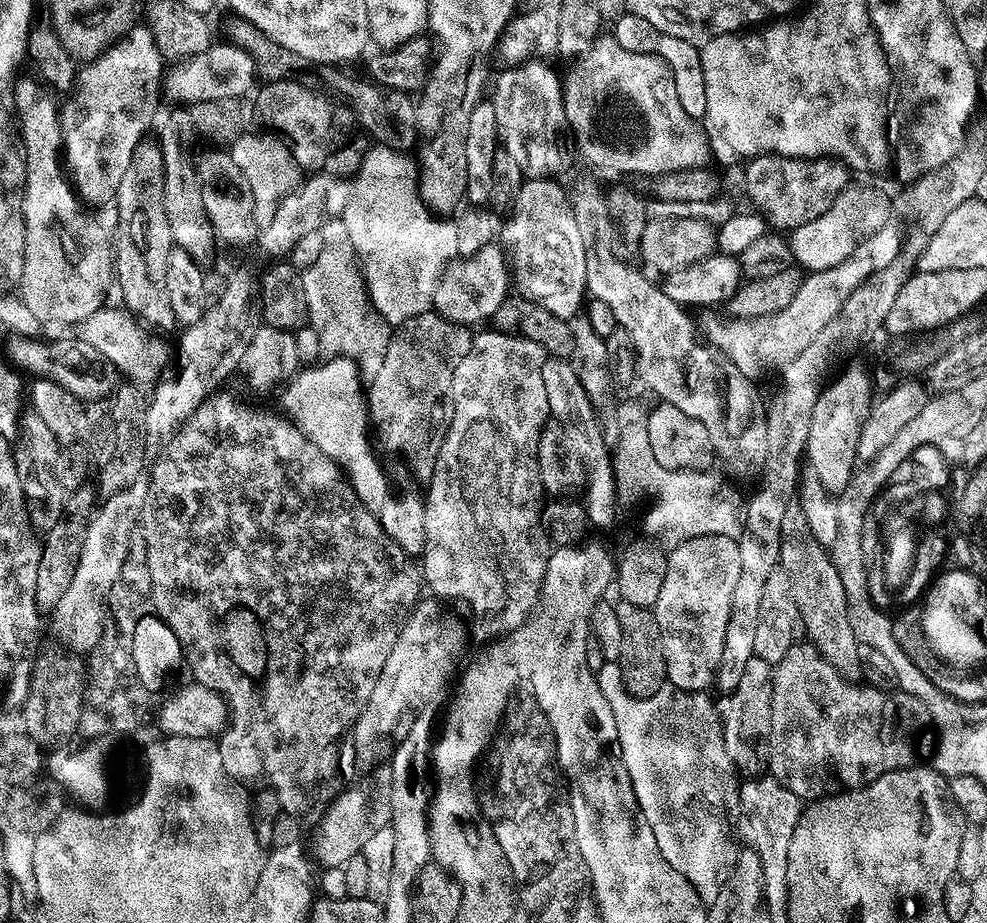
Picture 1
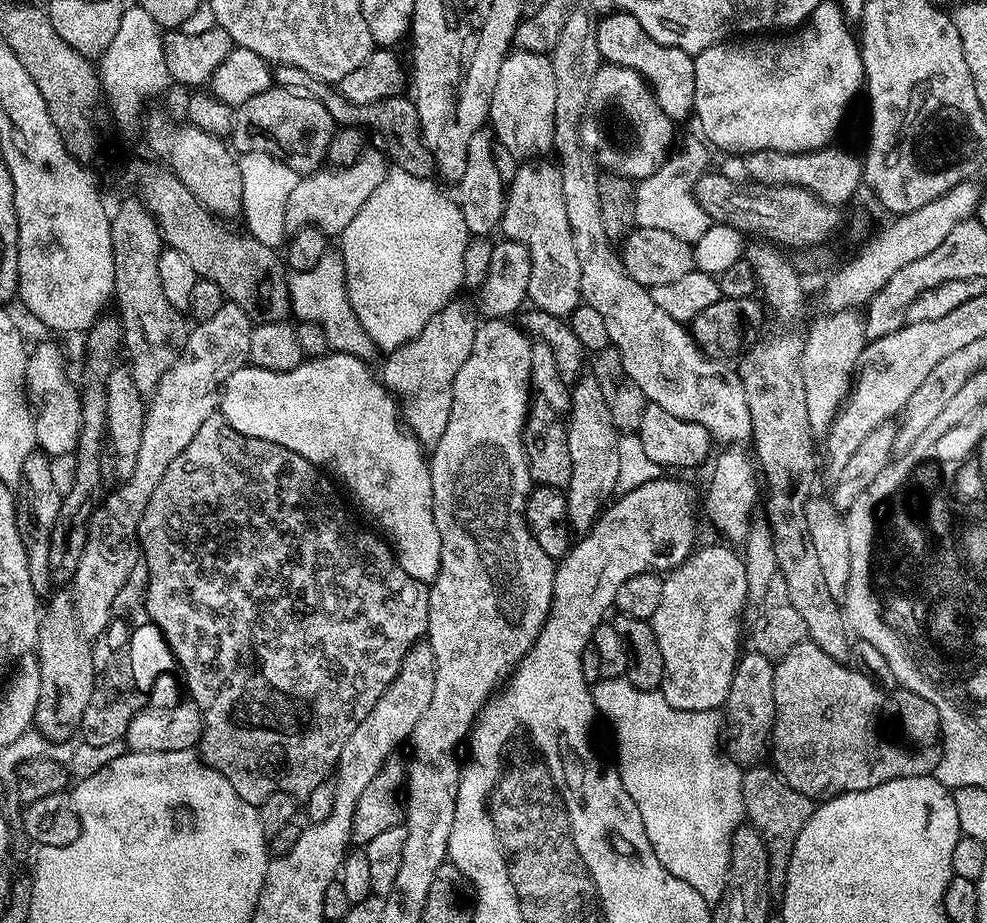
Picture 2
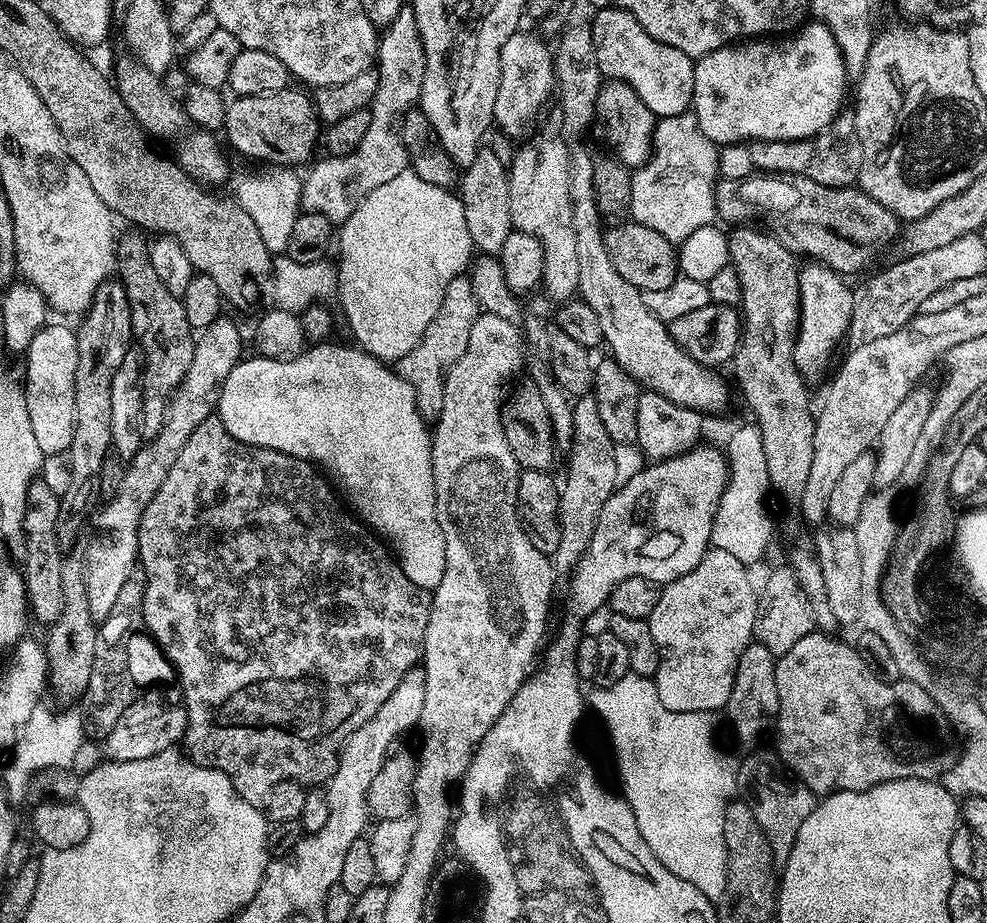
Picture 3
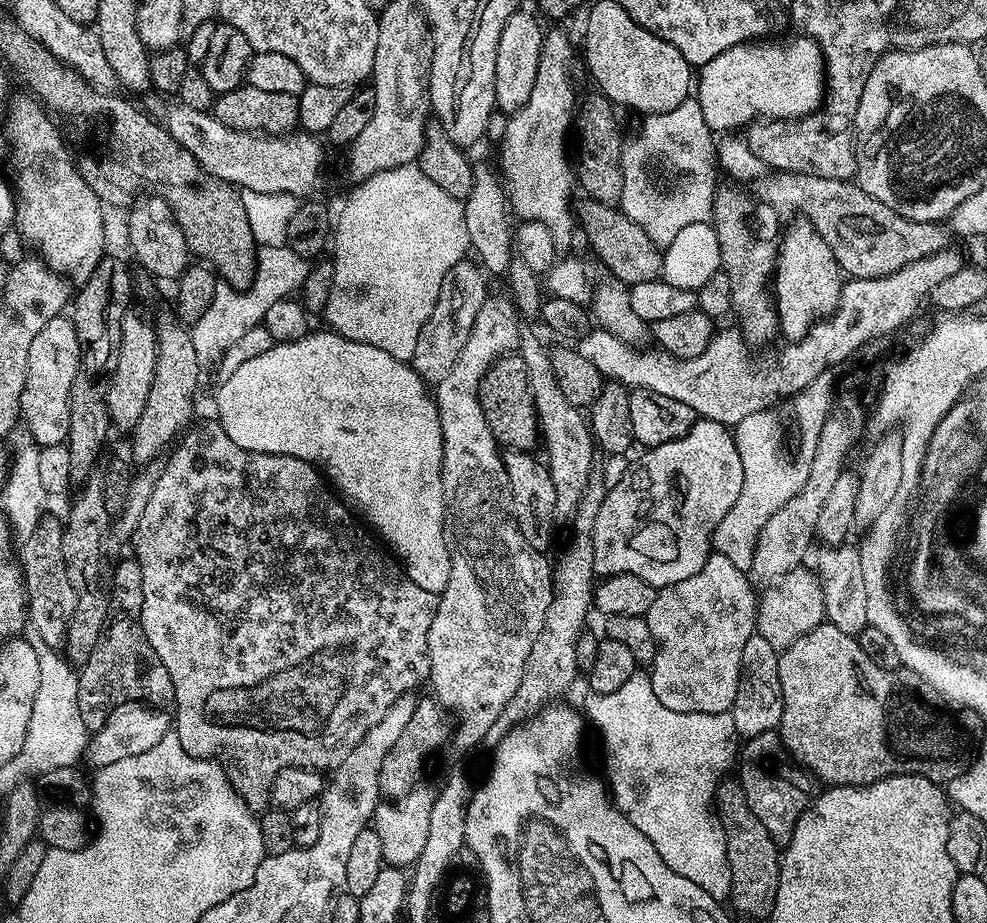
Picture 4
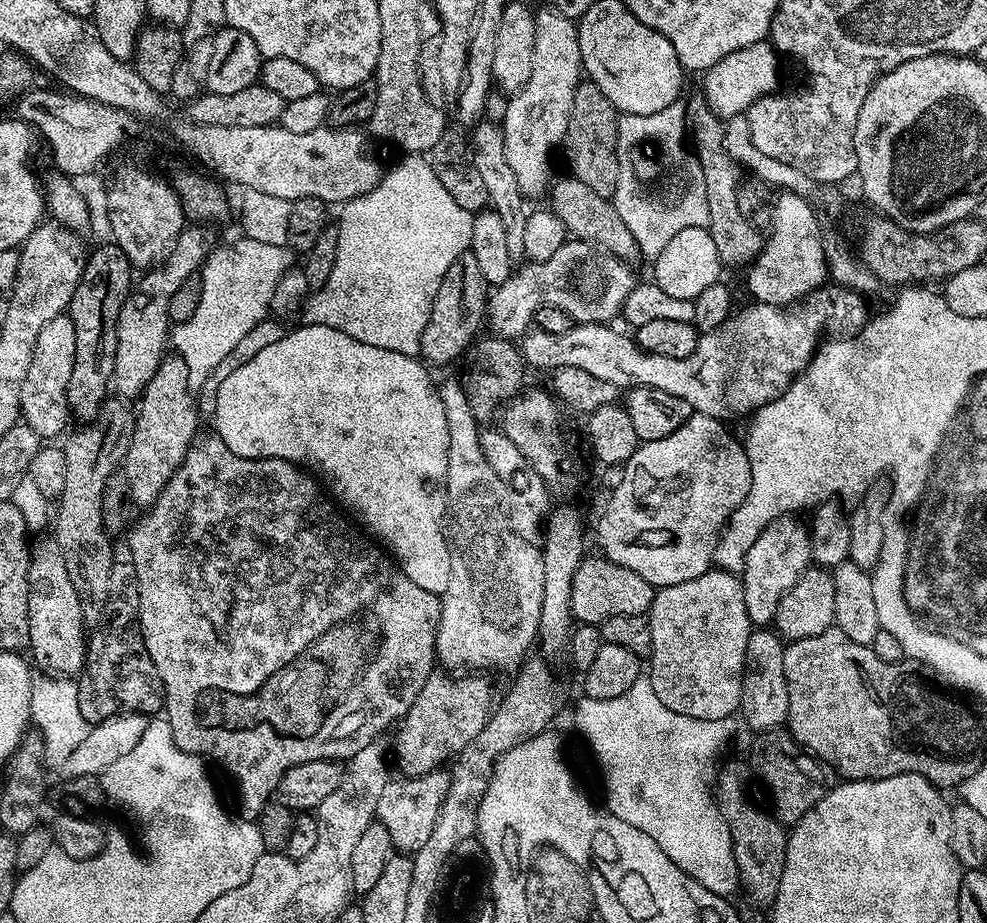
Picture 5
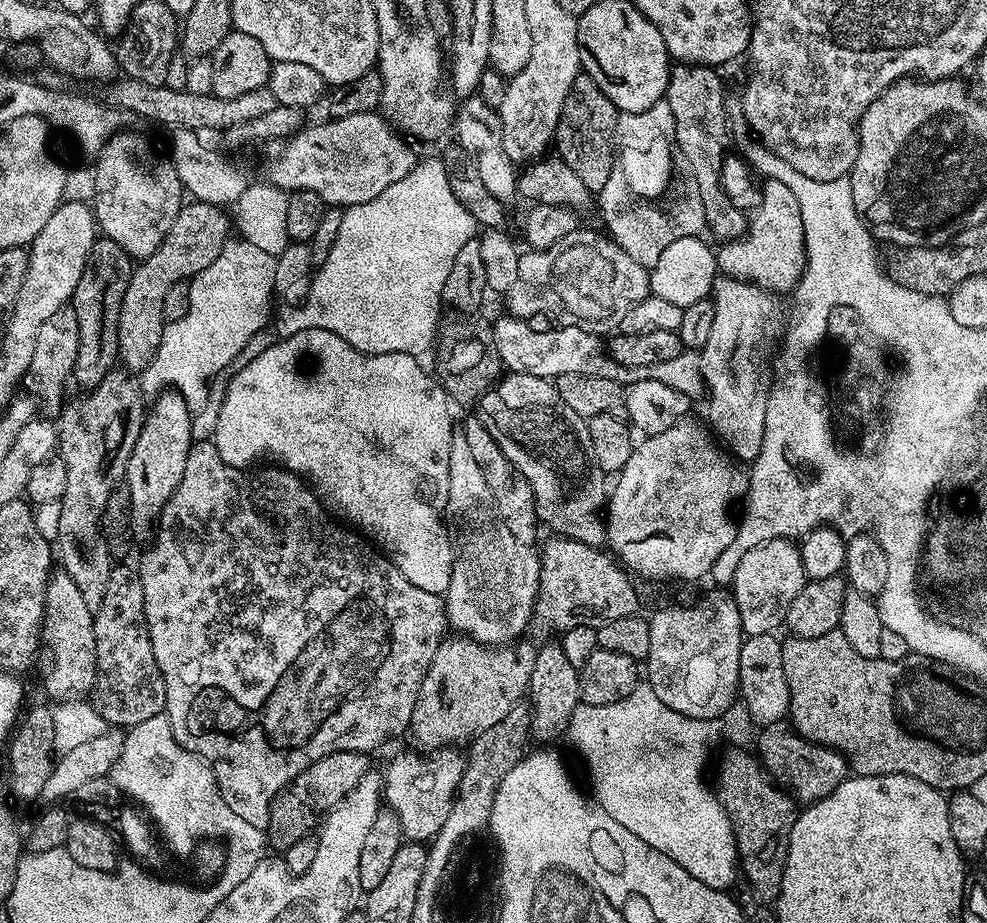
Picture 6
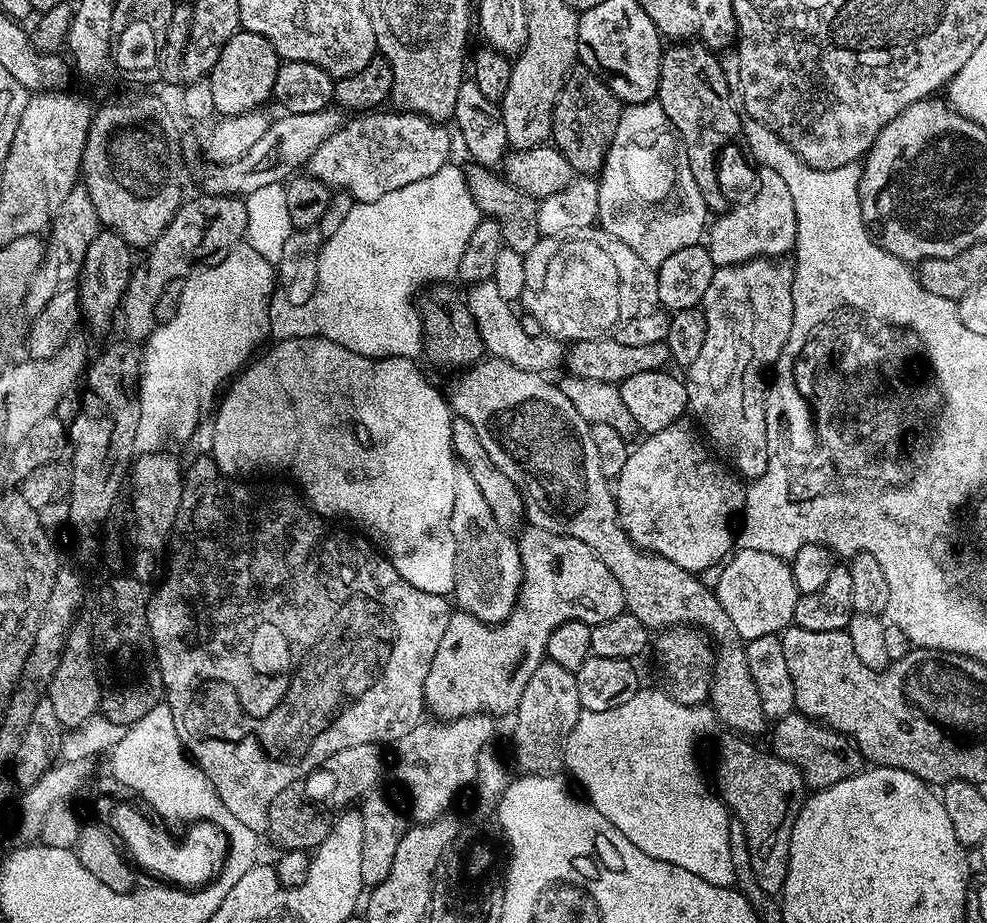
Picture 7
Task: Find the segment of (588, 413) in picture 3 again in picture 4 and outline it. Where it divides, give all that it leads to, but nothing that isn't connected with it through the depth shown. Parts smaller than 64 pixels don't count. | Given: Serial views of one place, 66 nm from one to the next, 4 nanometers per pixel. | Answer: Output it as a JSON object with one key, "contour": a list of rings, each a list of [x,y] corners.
{"contour":[[[588,489],[583,498],[578,502],[574,510],[570,527],[572,537],[560,556],[560,561],[555,561],[552,575],[552,601],[546,610],[546,622],[544,628],[538,634],[538,642],[530,650],[526,658],[526,666],[522,670],[522,682],[518,682],[518,690],[510,702],[506,702],[506,710],[498,714],[498,722],[490,726],[490,730],[484,735],[483,743],[495,746],[510,729],[518,724],[523,724],[530,716],[536,715],[541,708],[553,703],[578,677],[574,650],[580,637],[585,631],[584,619],[588,616],[588,608],[594,604],[594,518],[598,518],[602,498],[595,489]]]}

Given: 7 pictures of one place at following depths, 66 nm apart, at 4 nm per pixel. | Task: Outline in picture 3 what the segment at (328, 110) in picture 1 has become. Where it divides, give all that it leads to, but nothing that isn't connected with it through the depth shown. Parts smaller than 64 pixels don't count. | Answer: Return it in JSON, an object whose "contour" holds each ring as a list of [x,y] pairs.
{"contour":[[[295,87],[257,96],[236,96],[234,102],[228,104],[223,135],[228,135],[229,142],[246,156],[274,160],[270,162],[278,166],[307,165],[313,159],[312,151],[318,148],[322,121],[316,114],[313,97]]]}

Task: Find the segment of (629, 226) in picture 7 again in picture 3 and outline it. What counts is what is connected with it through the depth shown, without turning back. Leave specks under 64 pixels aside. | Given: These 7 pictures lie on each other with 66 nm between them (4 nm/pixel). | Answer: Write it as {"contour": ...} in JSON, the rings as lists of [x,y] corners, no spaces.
{"contour":[[[691,111],[657,119],[656,128],[652,131],[652,154],[632,172],[631,219],[642,226],[650,226],[650,230],[658,230],[662,238],[673,242],[690,238],[694,230],[702,230],[702,226],[713,223],[717,219],[716,181],[720,176],[719,157],[720,148],[713,140],[706,138],[706,134],[702,134]]]}

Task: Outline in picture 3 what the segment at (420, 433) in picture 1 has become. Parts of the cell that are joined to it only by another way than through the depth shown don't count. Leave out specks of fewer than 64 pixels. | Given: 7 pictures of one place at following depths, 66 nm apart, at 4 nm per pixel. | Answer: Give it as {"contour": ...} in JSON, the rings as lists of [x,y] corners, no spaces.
{"contour":[[[464,274],[455,276],[450,286],[446,286],[442,306],[438,314],[434,314],[430,326],[426,326],[426,334],[422,334],[418,346],[414,346],[414,350],[410,350],[410,354],[398,362],[401,378],[410,382],[410,386],[416,390],[416,405],[425,421],[435,421],[439,416],[444,397],[444,375],[454,366],[454,362],[458,362],[458,358],[462,358],[462,354],[466,354],[470,330],[474,330],[474,322],[481,314],[482,309],[474,296],[469,277]]]}

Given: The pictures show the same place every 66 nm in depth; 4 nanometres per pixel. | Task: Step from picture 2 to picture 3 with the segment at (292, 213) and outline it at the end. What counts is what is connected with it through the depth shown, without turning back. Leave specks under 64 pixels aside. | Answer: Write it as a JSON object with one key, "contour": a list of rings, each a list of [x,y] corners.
{"contour":[[[406,6],[394,22],[387,24],[379,33],[375,63],[380,85],[370,105],[370,127],[354,151],[344,156],[325,155],[324,160],[317,159],[307,169],[309,172],[303,173],[299,207],[305,212],[317,212],[343,222],[370,193],[378,190],[378,186],[409,171],[410,157],[402,129],[408,112],[419,105],[422,78],[426,74],[426,54],[411,7]]]}

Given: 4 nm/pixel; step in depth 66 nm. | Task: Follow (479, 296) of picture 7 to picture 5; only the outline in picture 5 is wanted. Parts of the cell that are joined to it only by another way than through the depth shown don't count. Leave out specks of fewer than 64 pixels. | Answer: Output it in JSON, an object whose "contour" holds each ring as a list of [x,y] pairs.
{"contour":[[[848,290],[840,292],[834,293],[832,300],[828,296],[820,296],[817,300],[808,298],[785,308],[756,302],[752,304],[753,308],[742,308],[739,311],[737,309],[720,328],[703,333],[697,339],[696,349],[686,358],[666,358],[662,354],[650,354],[642,350],[631,335],[623,336],[607,323],[573,323],[572,327],[562,334],[528,330],[519,341],[518,349],[529,369],[555,370],[562,366],[574,366],[578,370],[586,370],[586,374],[594,374],[594,378],[602,378],[602,382],[610,382],[617,390],[629,388],[666,390],[666,394],[682,398],[682,402],[689,404],[693,412],[710,414],[717,418],[723,417],[723,412],[750,414],[763,404],[777,400],[791,386],[792,381],[808,367],[812,357],[816,355],[818,341],[821,339],[820,327],[827,320],[853,320],[856,326],[865,323],[864,304],[860,300],[855,300],[860,298]]]}

